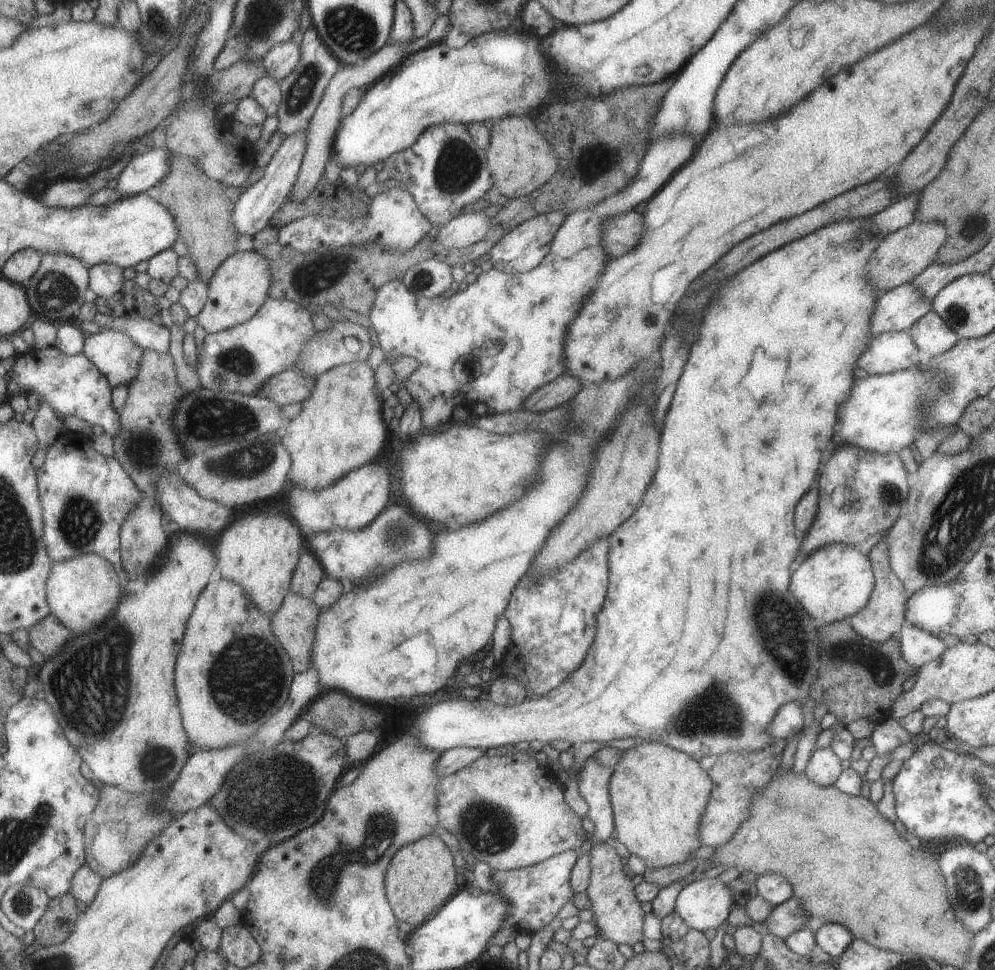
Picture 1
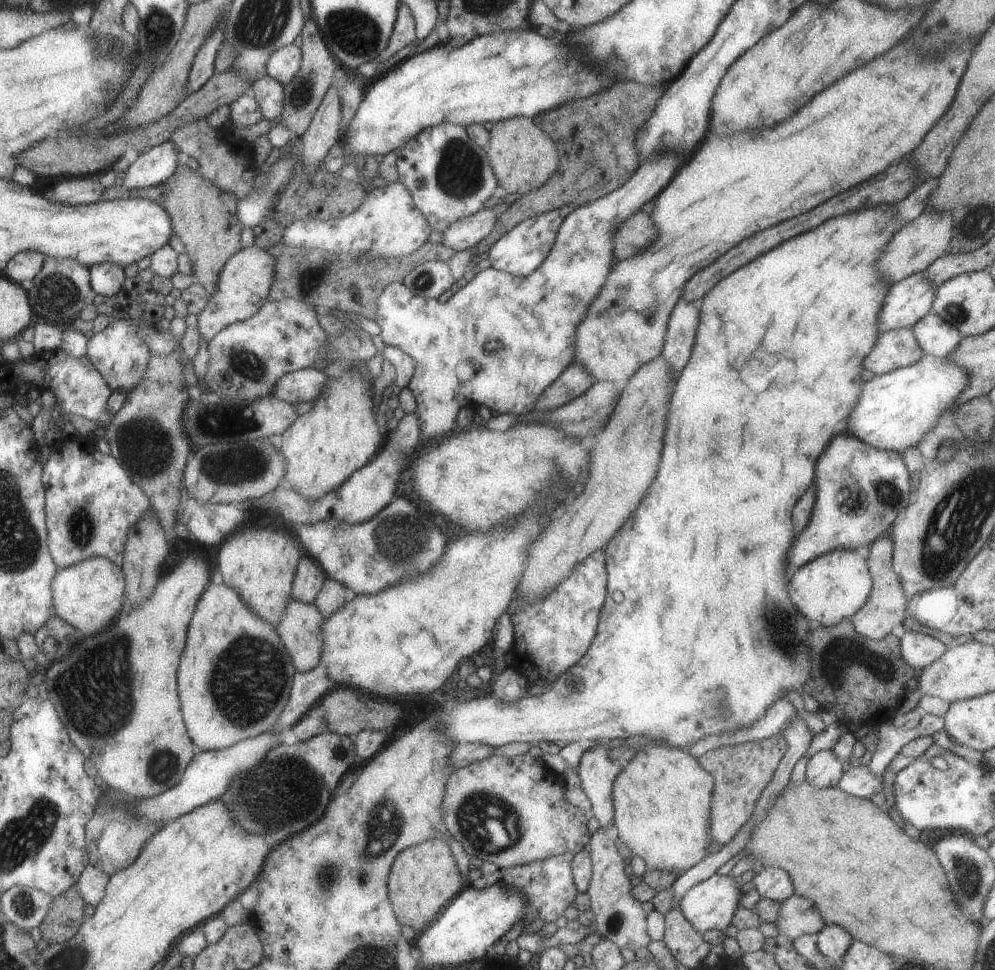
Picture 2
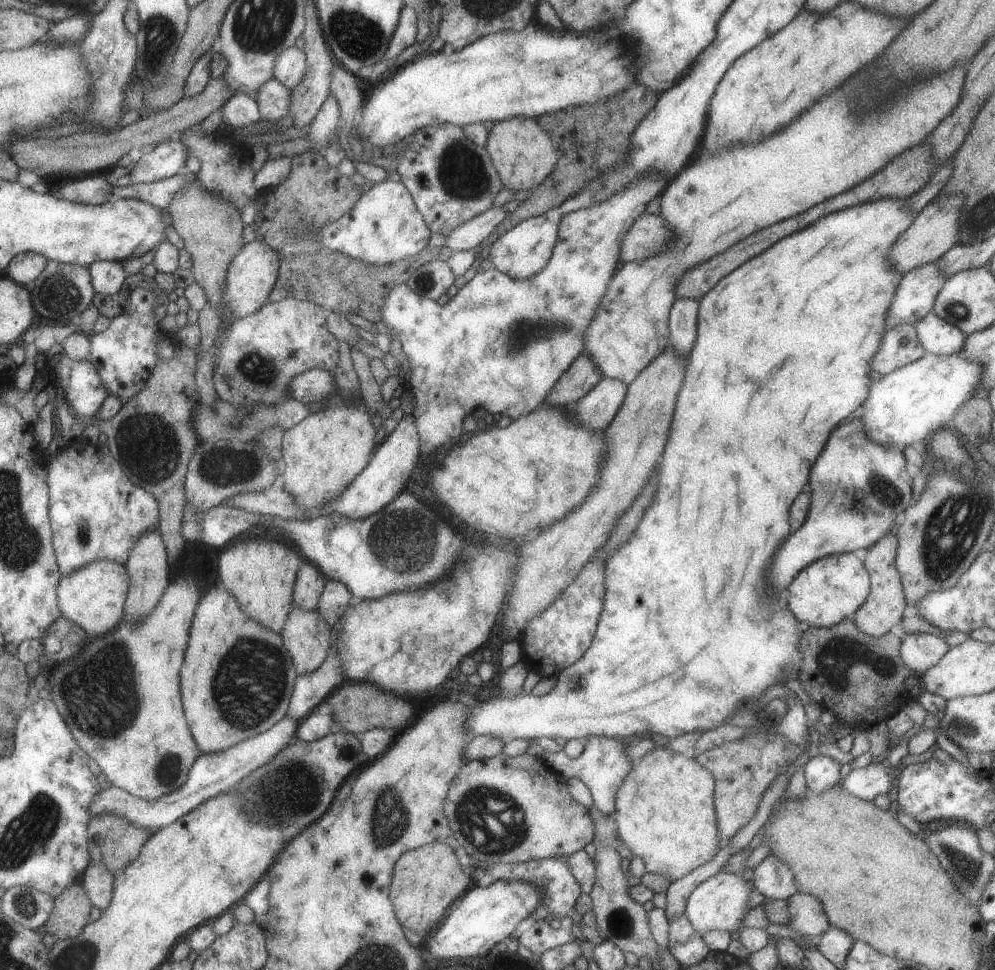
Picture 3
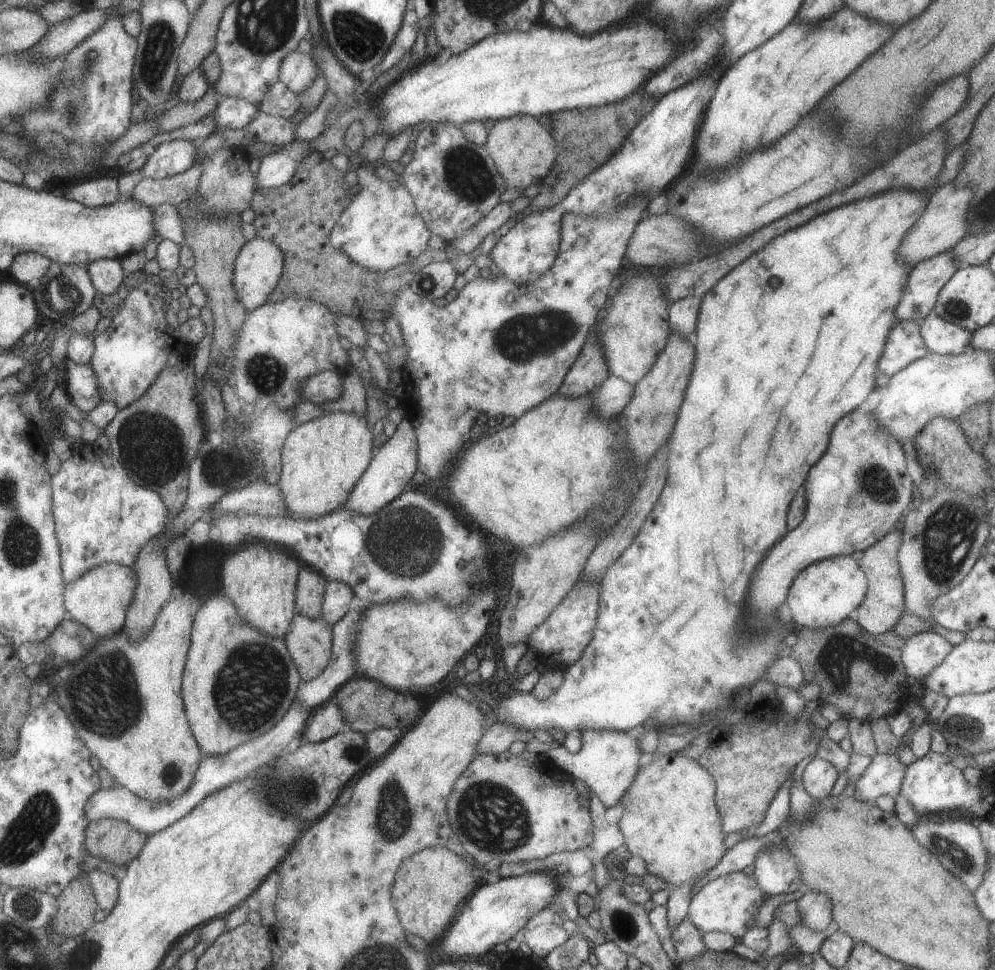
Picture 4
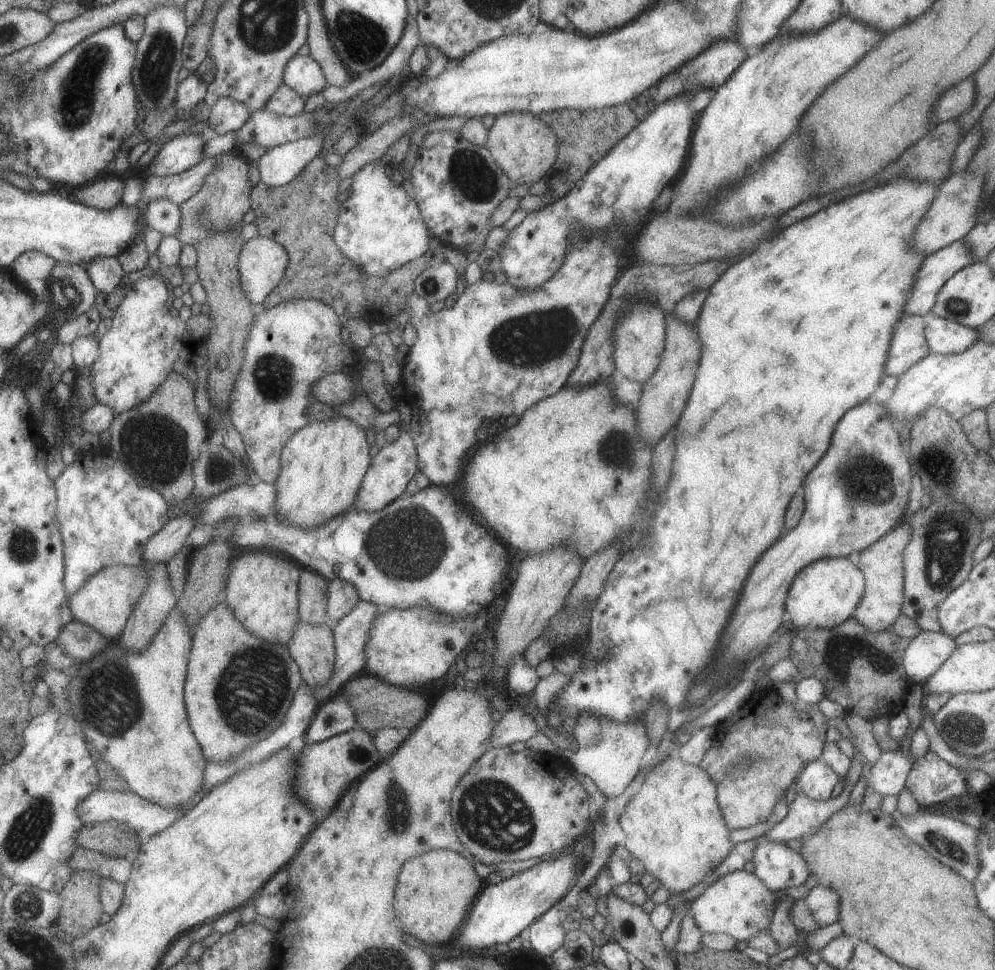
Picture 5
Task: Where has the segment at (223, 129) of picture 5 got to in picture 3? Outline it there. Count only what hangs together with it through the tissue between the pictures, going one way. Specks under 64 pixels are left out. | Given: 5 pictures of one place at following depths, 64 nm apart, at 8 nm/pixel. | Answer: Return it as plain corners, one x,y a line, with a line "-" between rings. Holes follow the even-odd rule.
245,93
234,94
231,100
222,108
223,128
243,131
243,128
253,126
261,121
257,100

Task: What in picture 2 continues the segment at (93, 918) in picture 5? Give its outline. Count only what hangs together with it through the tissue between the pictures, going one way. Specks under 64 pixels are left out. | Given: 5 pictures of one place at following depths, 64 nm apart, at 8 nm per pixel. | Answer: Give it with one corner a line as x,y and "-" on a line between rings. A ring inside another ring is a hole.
75,885
62,892
60,896
53,897
50,912
40,924
42,938
53,943
63,943
78,934
79,926
86,916
84,906
86,902

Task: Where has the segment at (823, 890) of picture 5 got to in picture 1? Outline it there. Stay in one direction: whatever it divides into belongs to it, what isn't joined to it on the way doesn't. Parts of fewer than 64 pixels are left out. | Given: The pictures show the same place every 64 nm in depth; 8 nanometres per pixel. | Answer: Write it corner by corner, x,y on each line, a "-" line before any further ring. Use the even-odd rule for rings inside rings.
794,896
776,906
763,922
768,928
768,933
785,939
790,934
802,930
806,924
810,926
811,919
812,916
803,908
802,902

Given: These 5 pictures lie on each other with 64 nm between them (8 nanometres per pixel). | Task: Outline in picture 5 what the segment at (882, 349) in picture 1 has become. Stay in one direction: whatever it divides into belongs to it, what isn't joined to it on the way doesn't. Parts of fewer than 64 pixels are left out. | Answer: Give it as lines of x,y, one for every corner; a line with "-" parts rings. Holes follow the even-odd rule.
904,315
902,320
894,325
888,360
884,364
885,375
902,376
914,364
918,364
931,353
924,336
927,317

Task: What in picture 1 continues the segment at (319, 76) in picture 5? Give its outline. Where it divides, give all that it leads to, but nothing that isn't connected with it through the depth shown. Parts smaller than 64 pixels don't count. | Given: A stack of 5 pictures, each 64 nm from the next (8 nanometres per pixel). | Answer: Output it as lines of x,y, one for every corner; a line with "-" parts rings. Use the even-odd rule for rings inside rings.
280,42
274,44
274,48
261,60
260,68
264,75
277,79
279,82
284,80
300,60
301,46
290,42

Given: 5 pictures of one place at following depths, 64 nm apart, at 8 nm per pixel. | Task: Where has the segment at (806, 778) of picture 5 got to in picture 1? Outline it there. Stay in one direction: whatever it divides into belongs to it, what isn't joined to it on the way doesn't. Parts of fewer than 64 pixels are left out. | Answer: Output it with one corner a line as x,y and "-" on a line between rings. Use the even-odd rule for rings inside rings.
820,748
812,753
806,767
806,778
814,784
827,787
838,780
842,774
842,760
836,756
836,753
828,748

